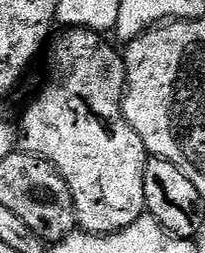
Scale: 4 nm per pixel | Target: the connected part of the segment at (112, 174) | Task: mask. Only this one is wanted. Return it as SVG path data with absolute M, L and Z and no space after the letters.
M72 27L64 30L64 35L55 43L51 51L51 59L55 62L55 75L59 80L51 83L31 104L23 115L23 131L21 127L21 147L26 154L37 155L40 159L47 160L61 173L61 177L69 185L69 193L73 193L73 205L75 206L76 224L84 231L91 231L94 235L113 235L115 232L133 225L143 216L147 210L145 201L145 165L148 161L148 153L141 137L125 121L123 116L123 88L127 86L127 66L123 63L123 55L111 43L106 43L104 36L98 31L87 30L86 27Z

